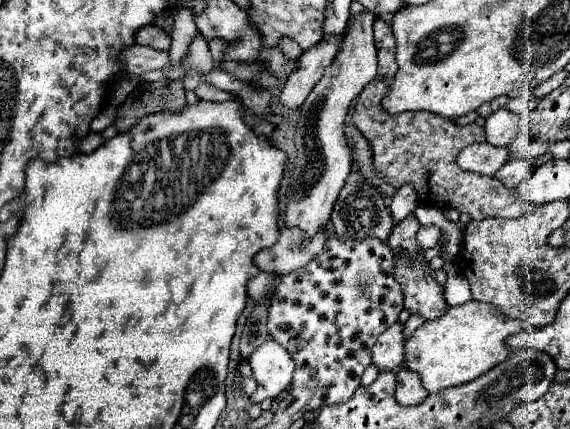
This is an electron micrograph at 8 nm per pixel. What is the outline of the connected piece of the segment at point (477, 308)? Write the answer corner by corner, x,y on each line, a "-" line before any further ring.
471,299
463,305
449,307
439,321
425,321
407,341
403,365
421,375
423,387
429,393
439,393
441,389
469,383
495,365
507,361
511,357
511,349
505,345
505,341
521,329
521,321
499,313
495,305

